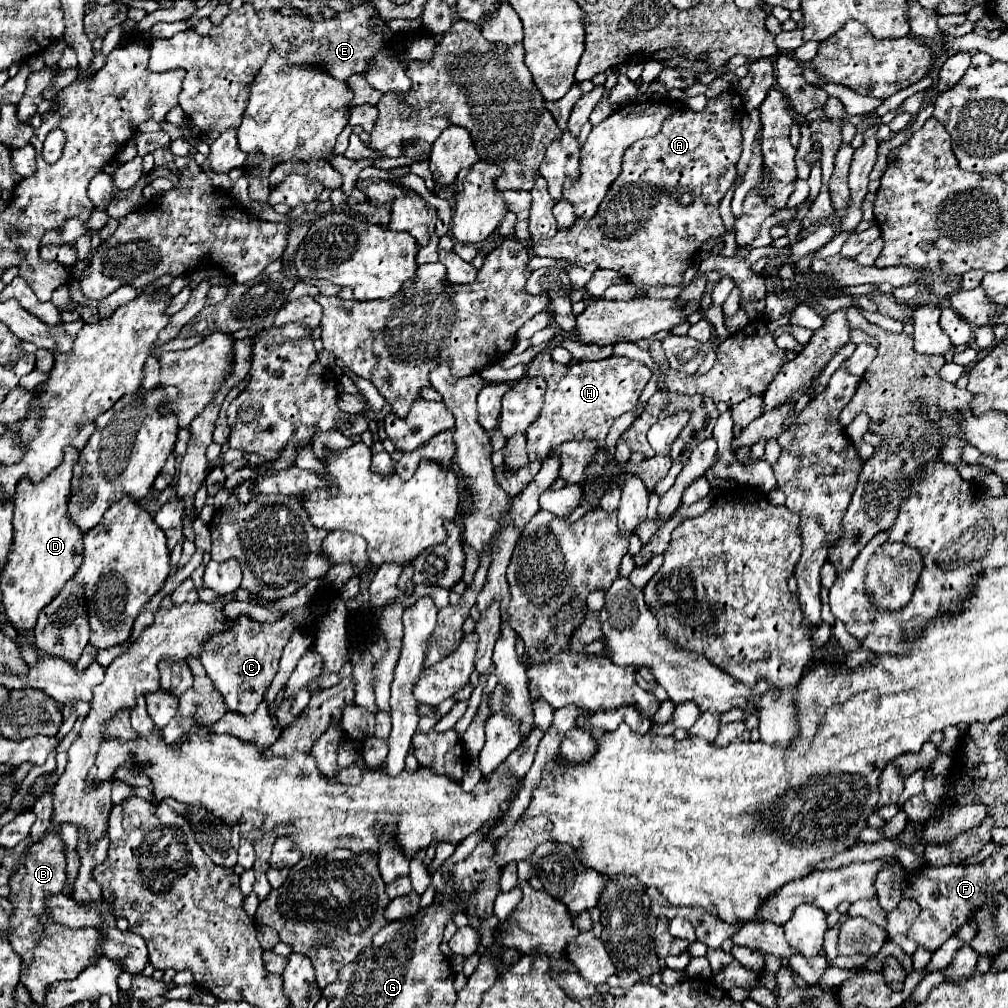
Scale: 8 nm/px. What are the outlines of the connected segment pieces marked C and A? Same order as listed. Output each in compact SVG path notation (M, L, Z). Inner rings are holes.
M325 589L317 599L313 599L307 605L299 605L291 609L291 613L285 613L279 621L265 621L259 623L247 615L239 615L235 621L229 623L225 631L213 633L203 645L201 645L201 663L215 683L215 689L223 695L229 711L235 713L253 713L257 705L263 701L275 673L279 667L279 657L283 653L283 645L289 643L295 629L311 625L319 627L327 613L335 607L335 591Z
M725 91L711 99L699 113L683 109L663 123L663 129L653 139L633 143L621 163L621 173L599 205L593 219L577 217L575 223L557 231L551 239L531 241L529 253L537 257L571 259L577 265L595 263L599 269L613 269L627 277L637 287L647 285L681 285L683 273L689 269L693 255L709 239L719 239L725 233L719 215L719 203L735 181L735 165L741 157L741 119L746 113L743 99L737 91Z

